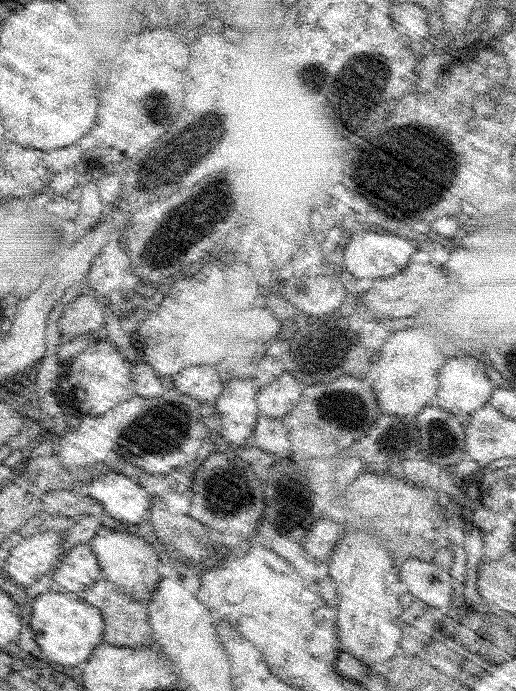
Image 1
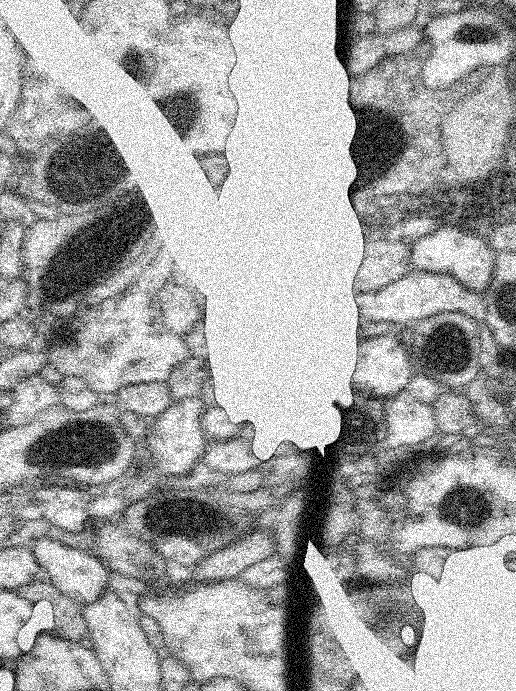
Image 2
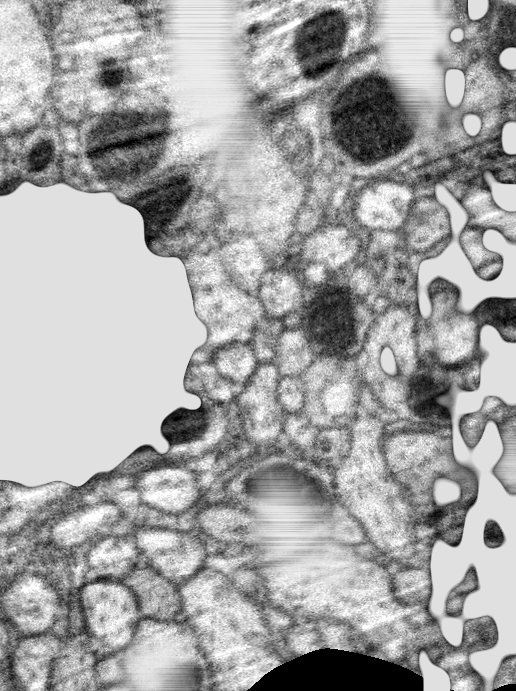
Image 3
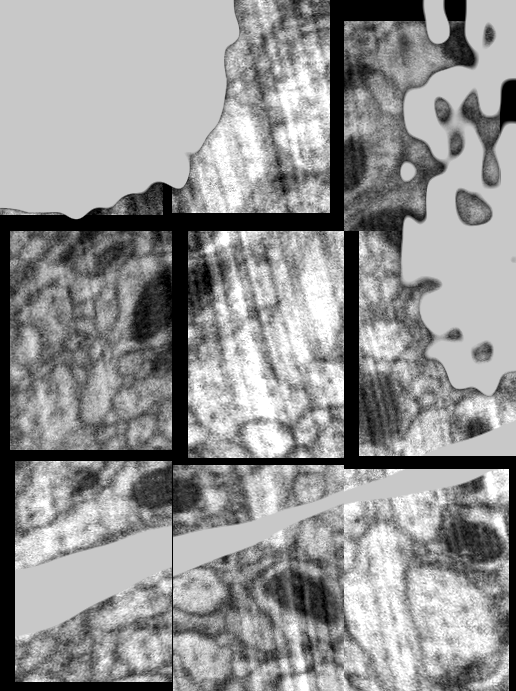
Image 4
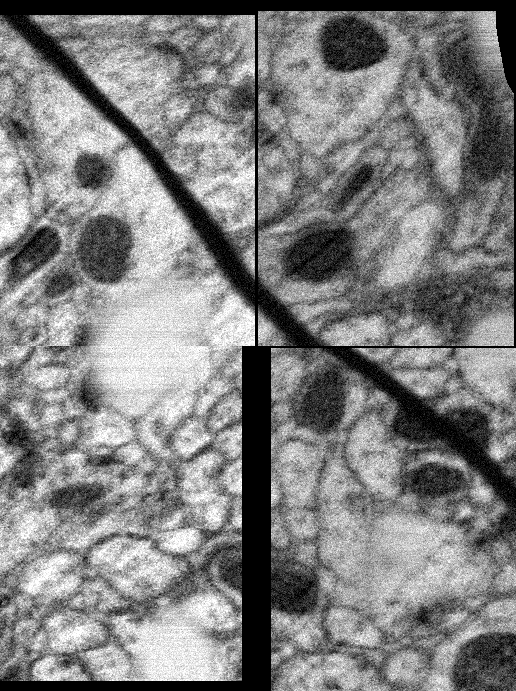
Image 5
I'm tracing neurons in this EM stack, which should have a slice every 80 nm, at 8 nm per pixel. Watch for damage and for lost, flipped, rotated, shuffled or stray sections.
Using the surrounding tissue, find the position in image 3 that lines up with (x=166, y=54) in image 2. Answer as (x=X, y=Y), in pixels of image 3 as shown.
(x=138, y=64)

